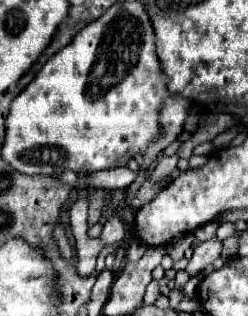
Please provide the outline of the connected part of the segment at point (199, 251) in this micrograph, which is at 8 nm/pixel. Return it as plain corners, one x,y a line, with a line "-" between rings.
212,238
212,240
206,240
206,242
198,244
194,248
194,254
192,254
190,262
188,262
186,272
190,276
196,276
204,268
208,268
216,258
220,258
220,252
222,252
222,242
218,238

